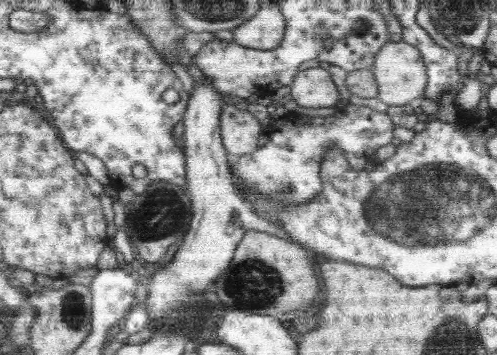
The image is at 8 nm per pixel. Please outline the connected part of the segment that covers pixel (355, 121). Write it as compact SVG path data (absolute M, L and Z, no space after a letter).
M348 103L332 116L304 119L292 115L281 120L271 119L267 133L269 140L262 149L234 157L230 165L234 169L234 178L242 183L238 189L239 195L247 197L249 194L257 194L268 203L268 208L272 208L307 204L321 193L319 170L322 155L327 152L327 148L331 148L331 144L343 150L352 170L369 169L369 163L376 162L375 149L391 143L393 125L387 113L379 112L379 109Z

